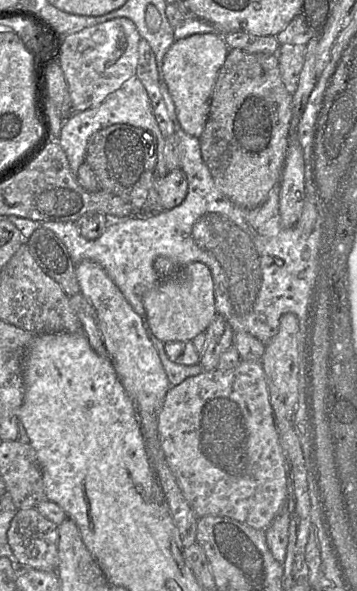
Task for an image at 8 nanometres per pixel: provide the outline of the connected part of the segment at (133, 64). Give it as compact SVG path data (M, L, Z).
M125 17L114 18L64 36L58 63L68 84L72 114L96 107L136 75L140 39L134 23Z

